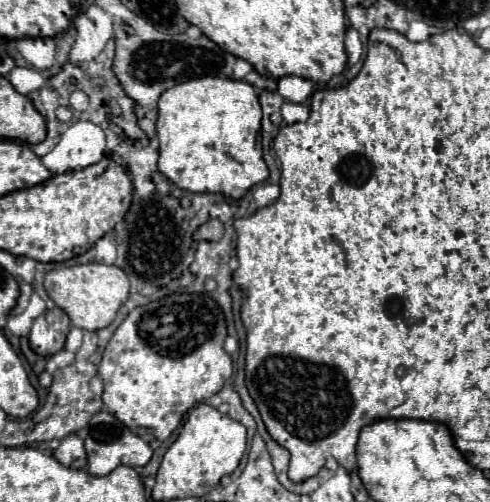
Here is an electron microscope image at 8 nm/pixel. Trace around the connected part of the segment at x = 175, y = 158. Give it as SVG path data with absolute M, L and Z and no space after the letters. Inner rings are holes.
M199 77L167 89L159 99L157 117L159 171L179 189L191 193L221 193L241 199L253 185L267 181L269 169L261 155L261 105L255 89L229 77Z

